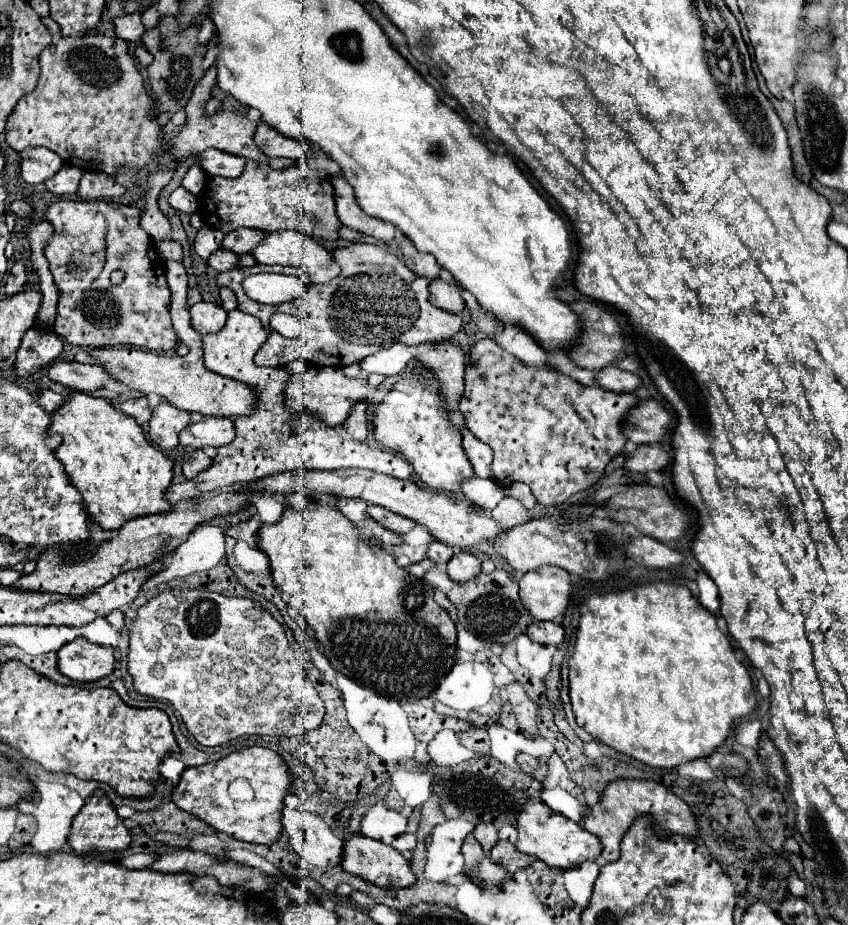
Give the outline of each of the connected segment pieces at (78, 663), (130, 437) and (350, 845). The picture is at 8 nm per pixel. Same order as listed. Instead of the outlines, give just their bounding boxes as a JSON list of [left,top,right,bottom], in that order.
[[57,638,115,682],[47,392,173,530],[341,834,415,888]]

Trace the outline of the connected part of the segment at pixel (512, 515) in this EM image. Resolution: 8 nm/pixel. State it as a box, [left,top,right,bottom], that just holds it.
[491,496,529,528]

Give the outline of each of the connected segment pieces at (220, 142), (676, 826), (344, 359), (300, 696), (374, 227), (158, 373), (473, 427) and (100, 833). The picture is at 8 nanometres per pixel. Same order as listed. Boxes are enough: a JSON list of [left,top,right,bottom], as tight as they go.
[[171,66,295,170],[583,778,695,862],[217,242,461,368],[129,590,325,746],[333,178,395,242],[75,260,259,416],[459,338,641,506],[69,794,131,856]]

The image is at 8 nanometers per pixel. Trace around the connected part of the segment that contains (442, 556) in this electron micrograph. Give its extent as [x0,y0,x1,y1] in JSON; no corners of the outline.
[427,542,455,566]

